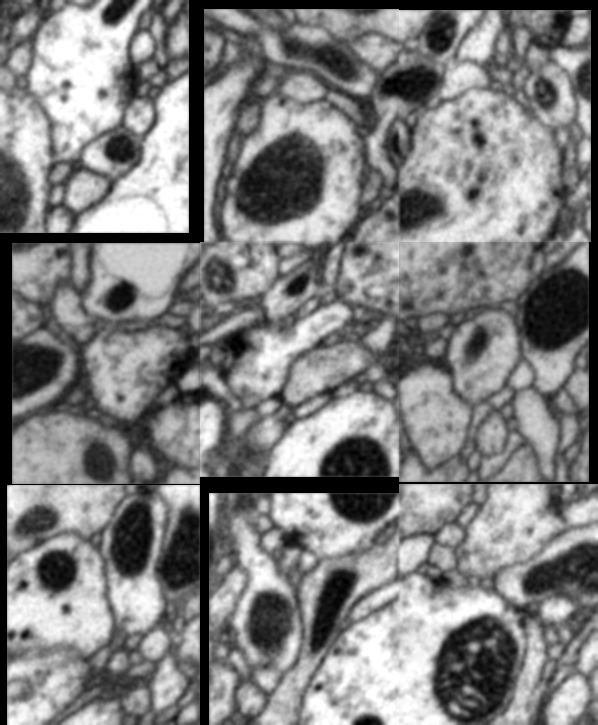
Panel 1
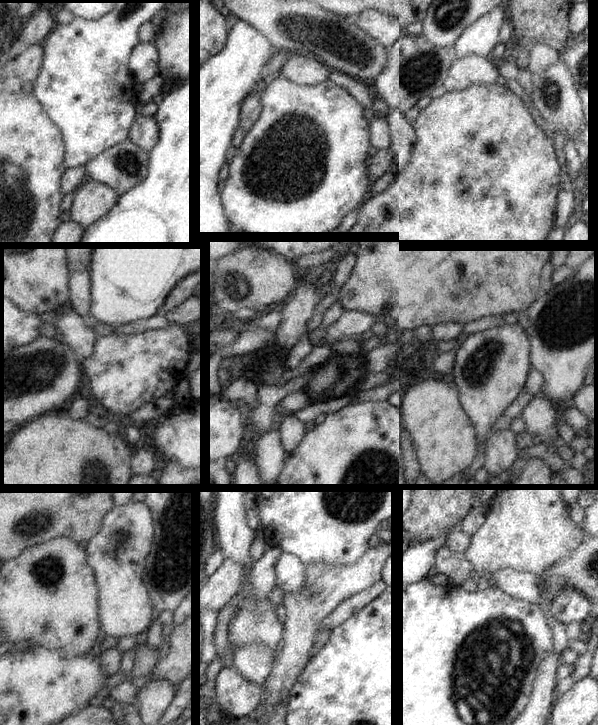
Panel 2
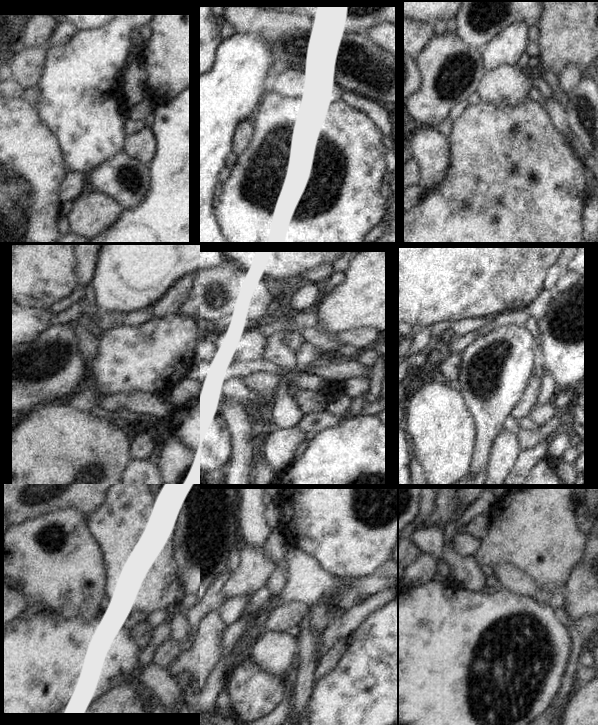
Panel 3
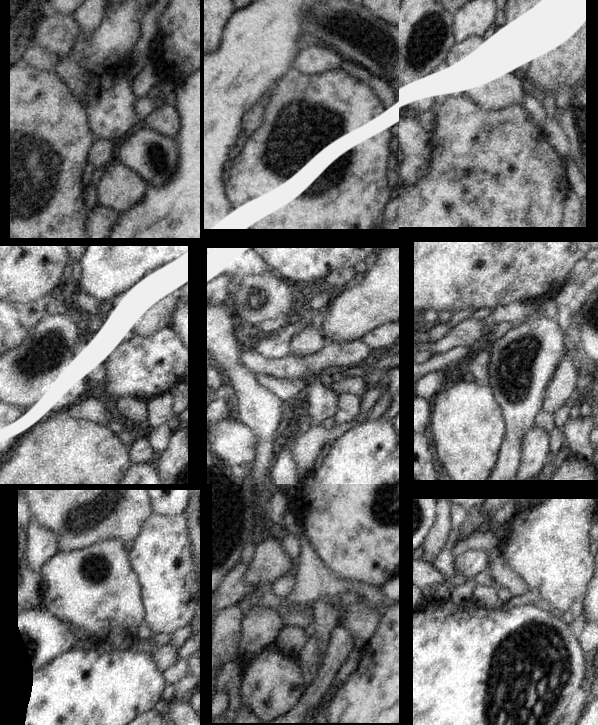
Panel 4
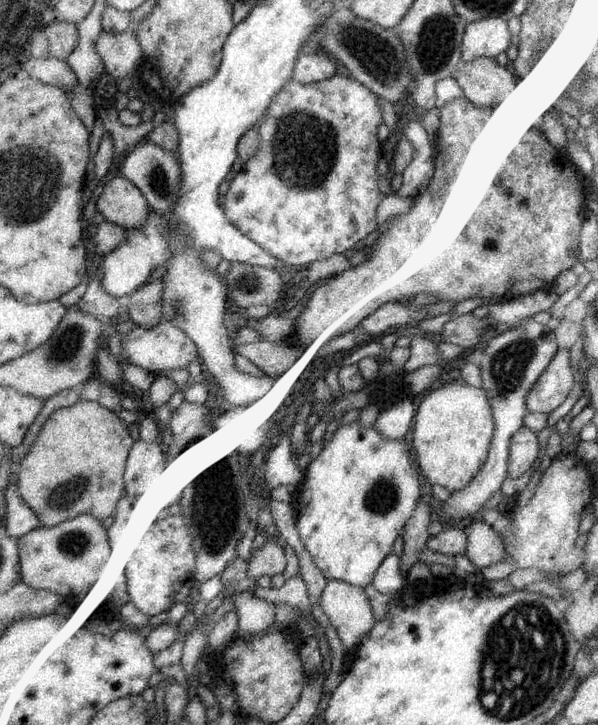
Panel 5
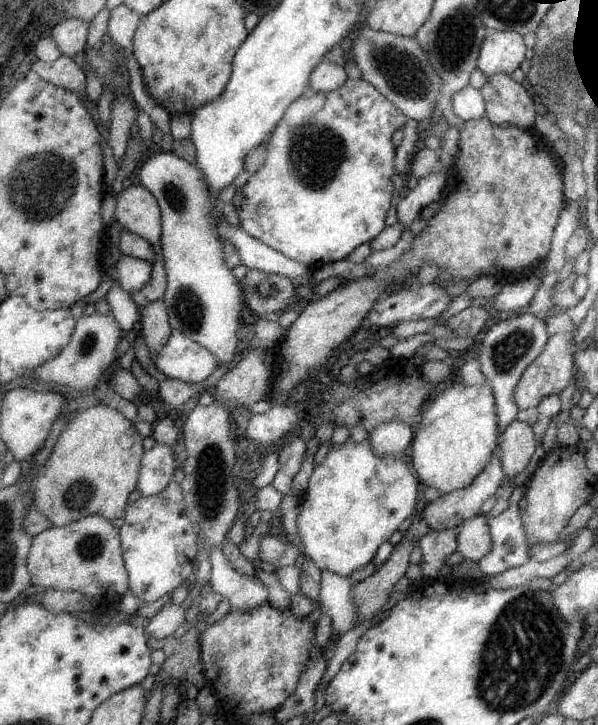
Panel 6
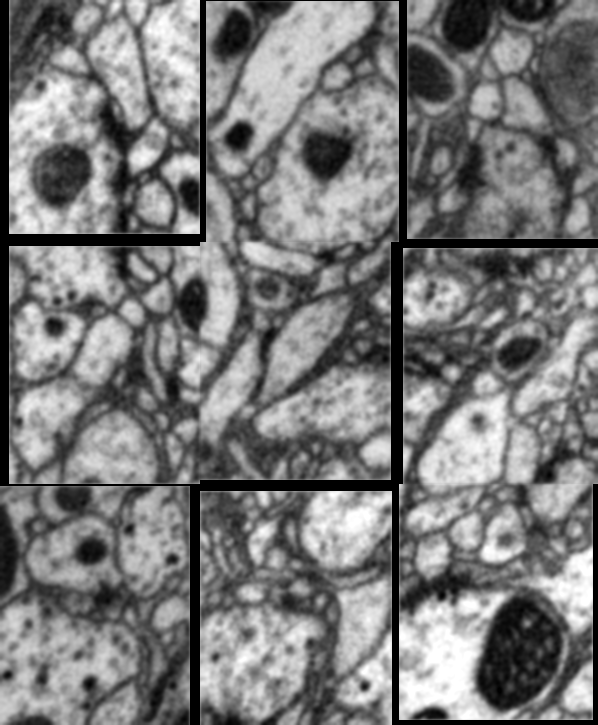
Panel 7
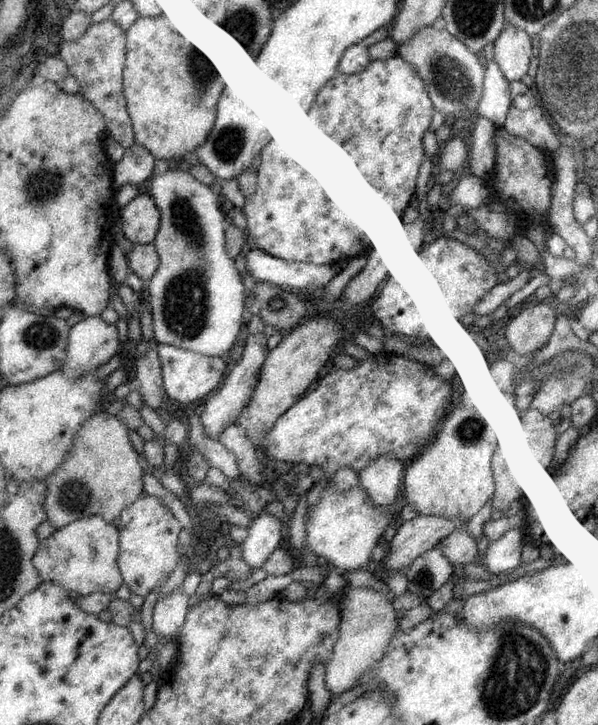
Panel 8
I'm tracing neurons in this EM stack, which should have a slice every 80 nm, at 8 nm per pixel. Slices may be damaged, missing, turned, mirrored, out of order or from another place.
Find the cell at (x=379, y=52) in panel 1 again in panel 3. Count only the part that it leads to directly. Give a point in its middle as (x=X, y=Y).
(x=411, y=37)

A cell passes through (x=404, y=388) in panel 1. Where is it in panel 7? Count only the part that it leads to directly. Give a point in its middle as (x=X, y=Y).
(x=463, y=461)

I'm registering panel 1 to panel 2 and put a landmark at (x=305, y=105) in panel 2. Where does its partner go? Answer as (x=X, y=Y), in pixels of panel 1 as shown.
(x=309, y=123)

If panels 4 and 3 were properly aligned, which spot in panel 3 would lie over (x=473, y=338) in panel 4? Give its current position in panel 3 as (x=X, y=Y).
(x=451, y=344)

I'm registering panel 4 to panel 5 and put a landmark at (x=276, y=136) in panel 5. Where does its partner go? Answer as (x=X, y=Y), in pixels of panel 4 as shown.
(x=284, y=122)

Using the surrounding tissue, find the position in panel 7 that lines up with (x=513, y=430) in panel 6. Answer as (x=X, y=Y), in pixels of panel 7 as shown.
(x=516, y=436)

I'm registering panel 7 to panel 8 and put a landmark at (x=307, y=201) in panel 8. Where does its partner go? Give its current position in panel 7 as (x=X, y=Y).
(x=326, y=191)

